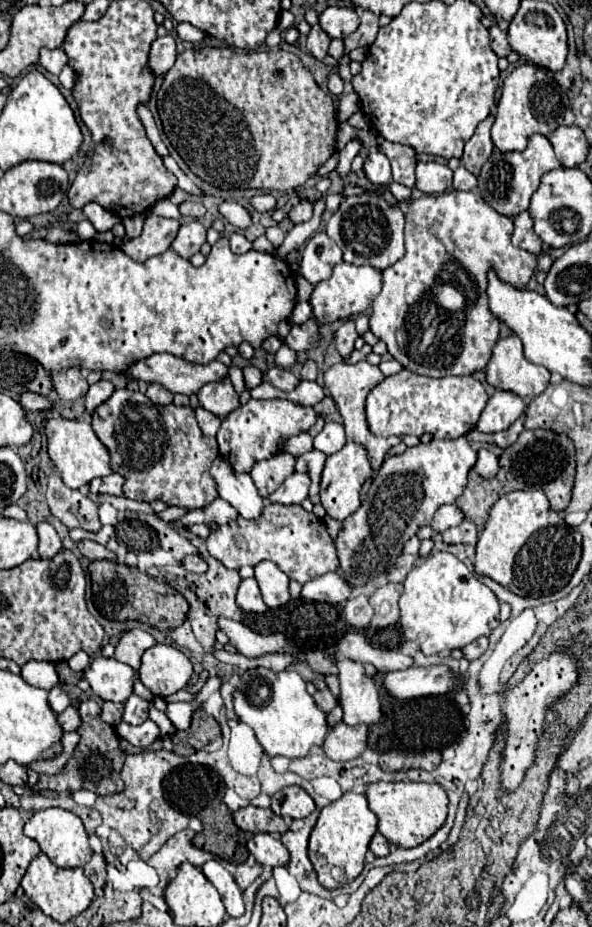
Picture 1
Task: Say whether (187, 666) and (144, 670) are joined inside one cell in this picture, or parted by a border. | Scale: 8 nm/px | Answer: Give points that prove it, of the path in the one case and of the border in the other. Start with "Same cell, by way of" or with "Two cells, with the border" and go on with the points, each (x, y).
Same cell, by way of (170, 672)

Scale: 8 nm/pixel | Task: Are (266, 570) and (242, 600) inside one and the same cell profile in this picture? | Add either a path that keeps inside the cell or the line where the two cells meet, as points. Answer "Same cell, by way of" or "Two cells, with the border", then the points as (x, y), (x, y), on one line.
Two cells, with the border (254, 578), (257, 580), (263, 601), (270, 608)

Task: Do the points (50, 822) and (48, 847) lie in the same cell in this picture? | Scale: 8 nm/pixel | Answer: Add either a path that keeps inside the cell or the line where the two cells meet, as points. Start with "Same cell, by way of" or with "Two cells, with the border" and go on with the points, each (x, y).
Same cell, by way of (56, 837), (49, 848)

